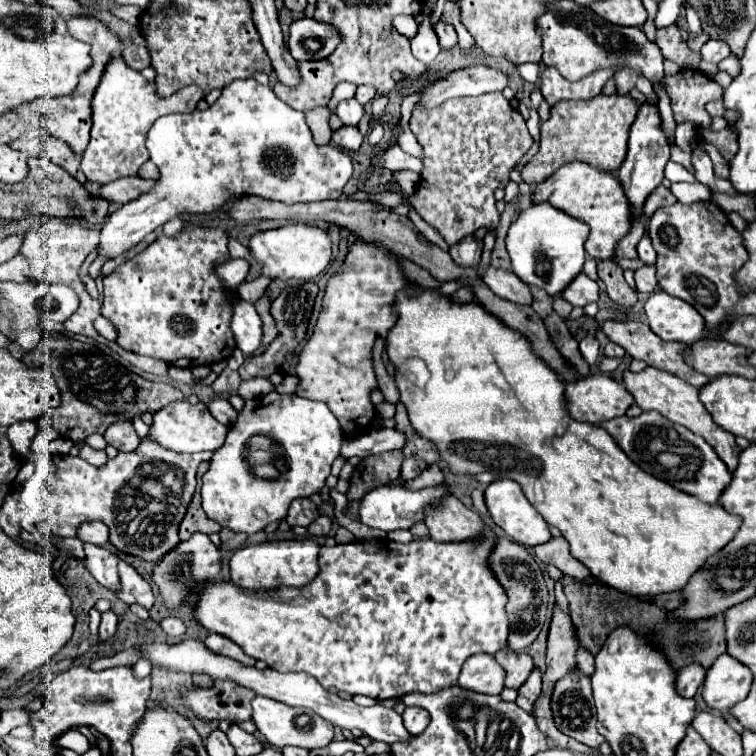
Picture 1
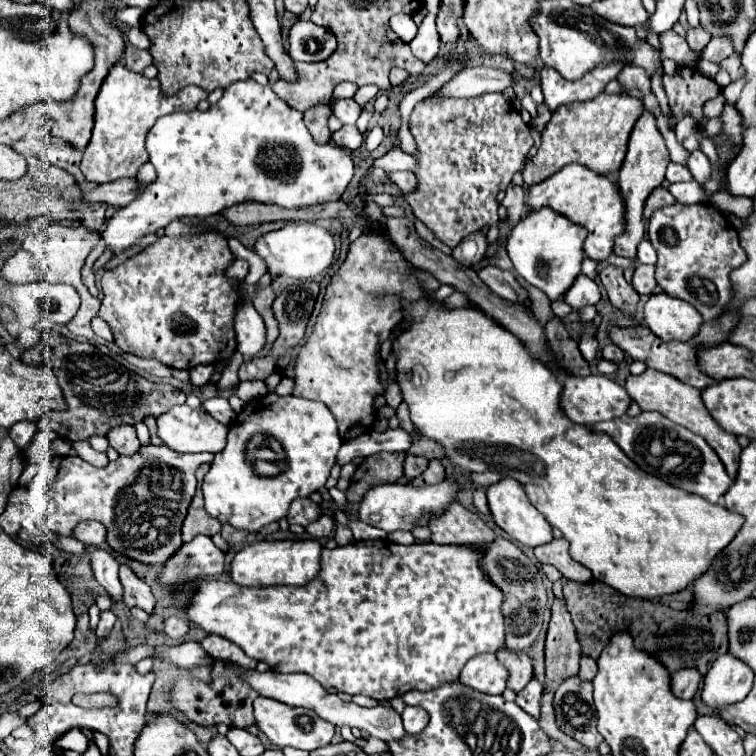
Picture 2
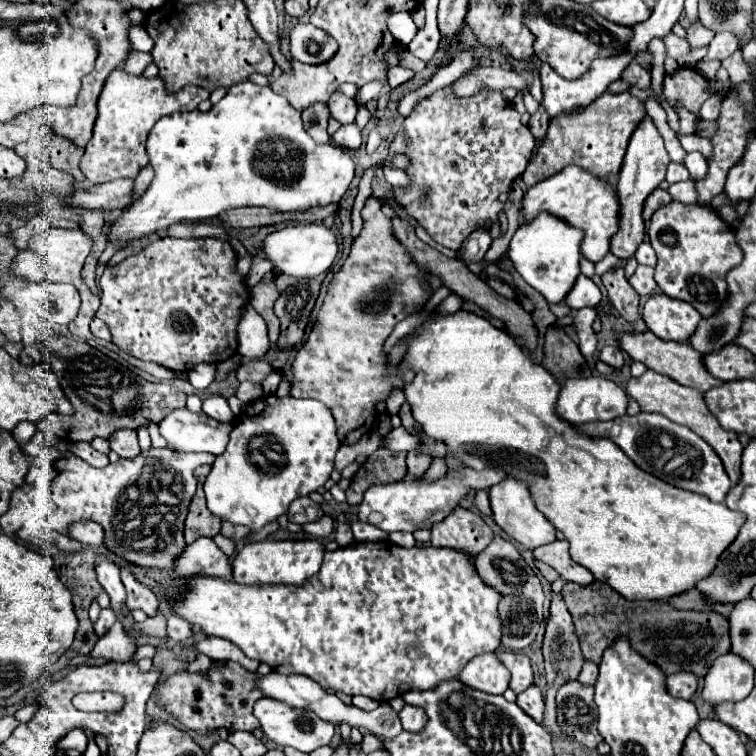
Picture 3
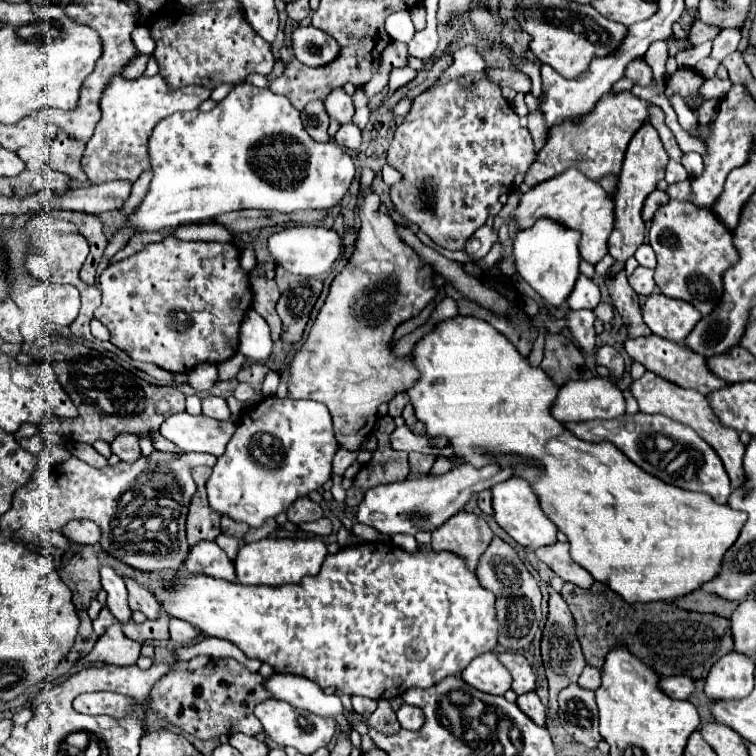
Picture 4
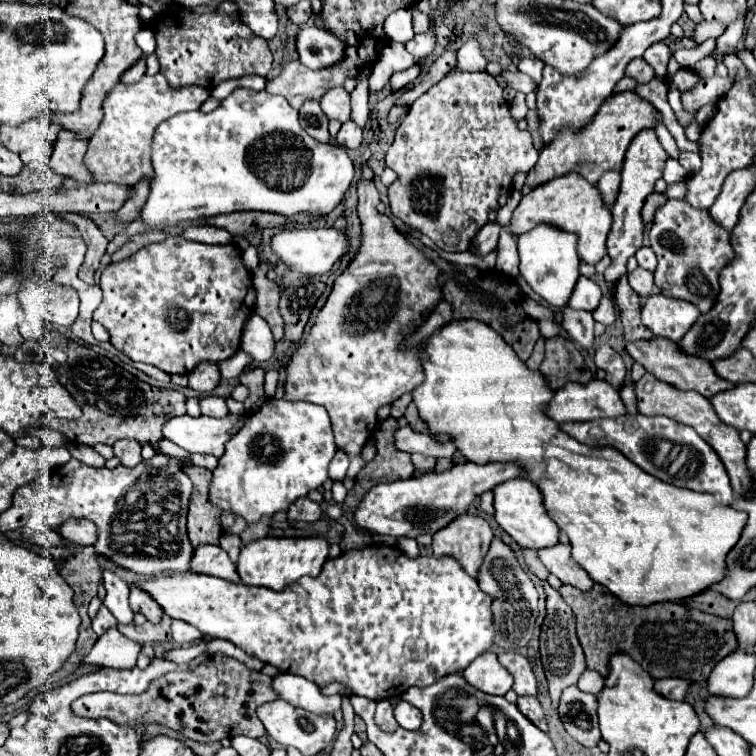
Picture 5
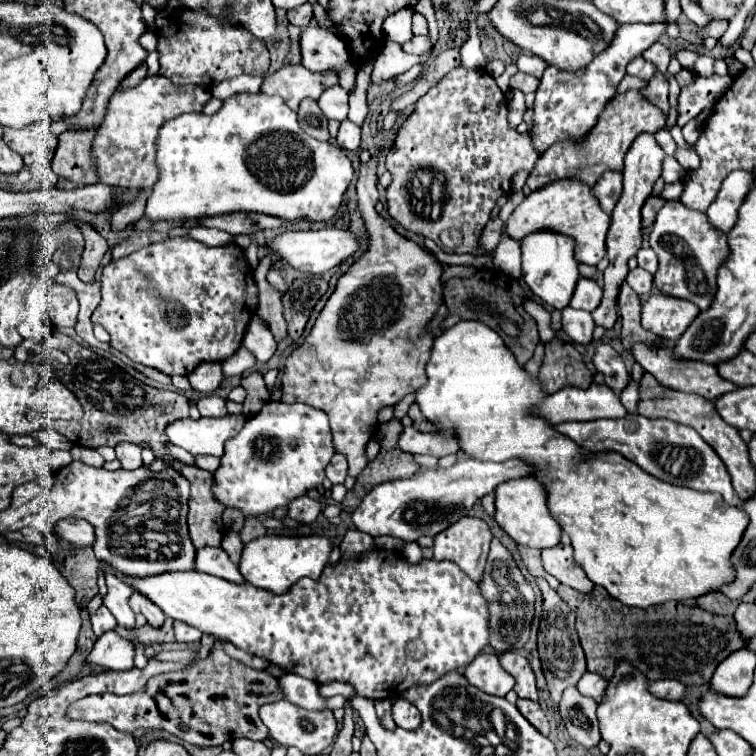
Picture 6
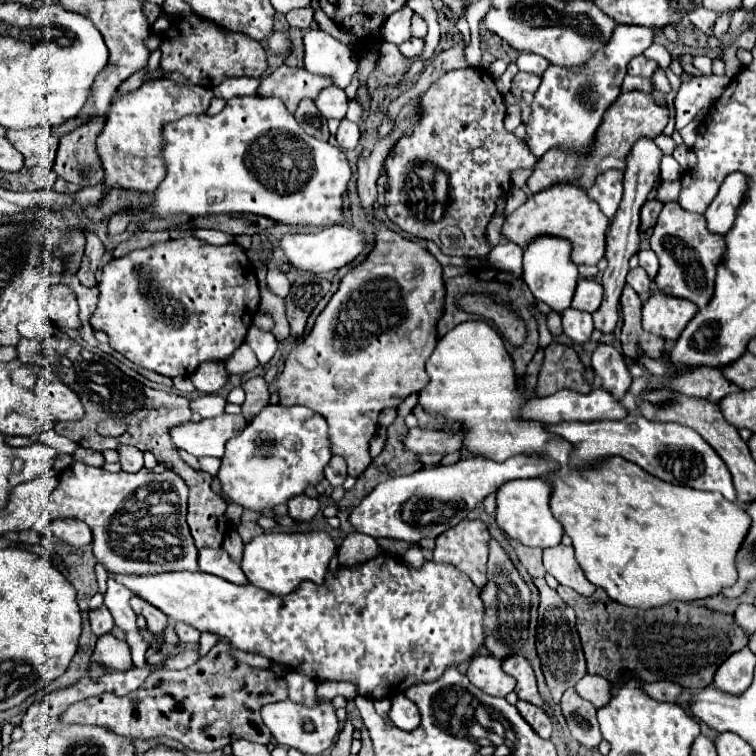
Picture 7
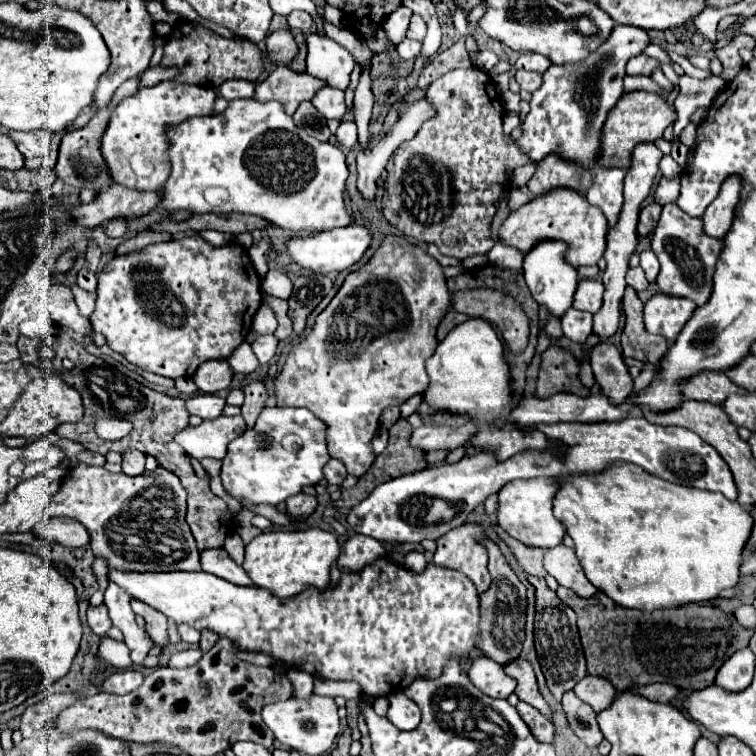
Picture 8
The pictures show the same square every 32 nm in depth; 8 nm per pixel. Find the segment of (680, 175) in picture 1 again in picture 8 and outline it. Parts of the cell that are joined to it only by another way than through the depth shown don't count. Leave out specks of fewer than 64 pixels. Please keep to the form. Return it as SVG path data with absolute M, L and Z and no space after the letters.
M664 156L660 162L660 172L664 178L676 178L682 174L682 168L678 166L678 162L674 162L672 156Z

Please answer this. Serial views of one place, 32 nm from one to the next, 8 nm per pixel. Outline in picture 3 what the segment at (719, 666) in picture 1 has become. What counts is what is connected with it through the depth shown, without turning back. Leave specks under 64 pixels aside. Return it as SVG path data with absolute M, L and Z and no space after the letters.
M728 652L712 664L704 678L702 698L710 706L744 700L754 686L754 668L740 656Z

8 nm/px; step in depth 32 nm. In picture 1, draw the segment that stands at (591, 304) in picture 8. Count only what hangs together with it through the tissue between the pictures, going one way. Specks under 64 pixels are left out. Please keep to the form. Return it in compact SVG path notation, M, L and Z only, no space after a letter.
M580 272L576 280L572 280L572 284L564 288L564 292L560 292L560 296L568 300L572 306L586 306L598 300L598 284L590 280L584 272Z

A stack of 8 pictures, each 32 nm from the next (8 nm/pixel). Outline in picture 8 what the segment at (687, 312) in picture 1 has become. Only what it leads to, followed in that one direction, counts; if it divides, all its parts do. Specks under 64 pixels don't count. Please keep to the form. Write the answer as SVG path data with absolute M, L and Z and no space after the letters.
M656 292L644 304L644 326L650 334L660 334L666 340L676 340L684 324L692 318L696 304L688 298L676 298Z

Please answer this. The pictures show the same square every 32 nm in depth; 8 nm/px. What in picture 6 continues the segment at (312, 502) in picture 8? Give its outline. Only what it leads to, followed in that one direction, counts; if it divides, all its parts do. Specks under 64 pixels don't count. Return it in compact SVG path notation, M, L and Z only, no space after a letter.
M300 496L300 498L292 500L288 506L288 516L298 522L312 524L318 518L318 514L320 514L320 502L312 500L308 496Z

